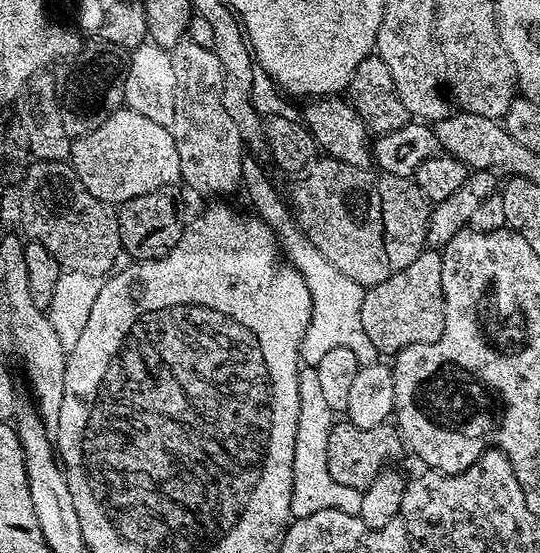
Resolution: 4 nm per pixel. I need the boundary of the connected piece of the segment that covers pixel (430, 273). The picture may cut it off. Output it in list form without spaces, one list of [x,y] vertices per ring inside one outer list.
[[[435,248],[424,249],[401,272],[370,287],[361,300],[361,328],[380,355],[394,356],[413,344],[433,344],[441,340],[447,323],[444,290],[441,288],[442,253]]]

